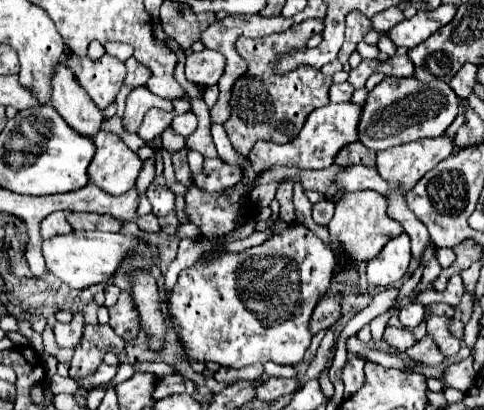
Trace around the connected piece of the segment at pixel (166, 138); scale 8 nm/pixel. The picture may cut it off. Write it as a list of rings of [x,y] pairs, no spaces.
[[[172,126],[162,134],[162,146],[168,150],[168,152],[176,152],[176,150],[182,150],[186,148],[186,138],[172,132]]]

